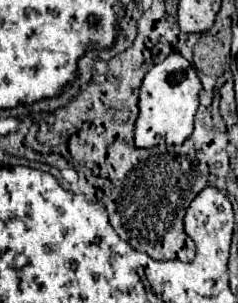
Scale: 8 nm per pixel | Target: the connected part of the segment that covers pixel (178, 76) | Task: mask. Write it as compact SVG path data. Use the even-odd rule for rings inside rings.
M174 53L166 57L162 63L152 67L140 87L140 115L136 119L136 147L156 147L160 143L166 145L182 145L190 133L194 131L194 115L198 111L198 95L202 91L202 83L198 79L196 69L182 55Z

